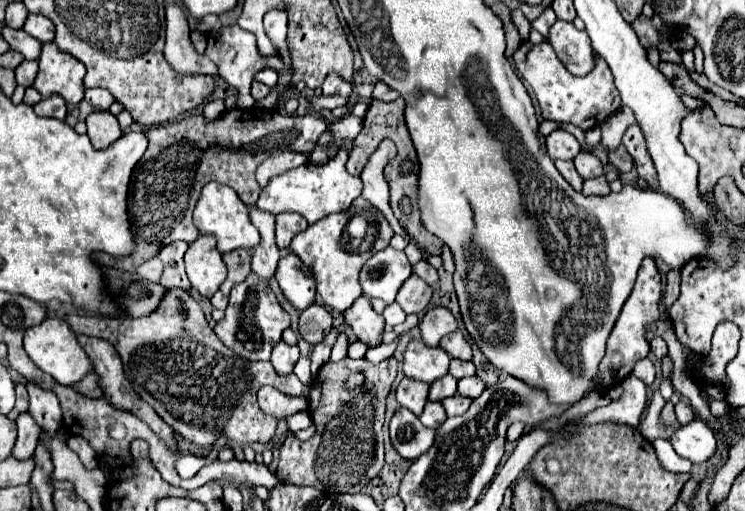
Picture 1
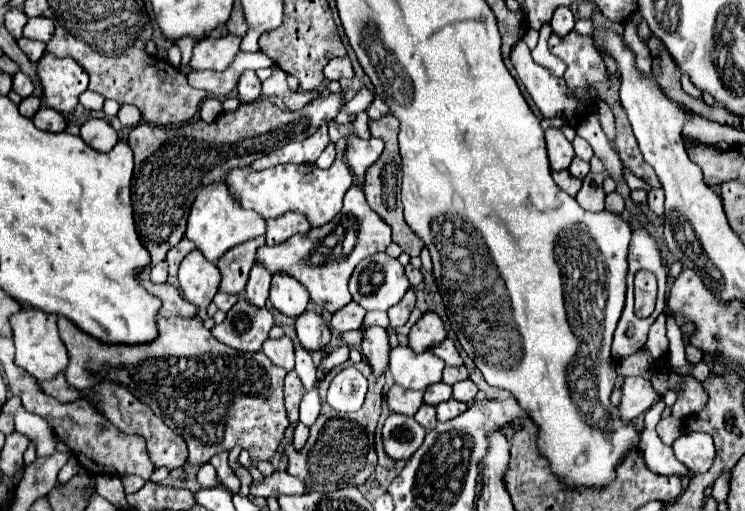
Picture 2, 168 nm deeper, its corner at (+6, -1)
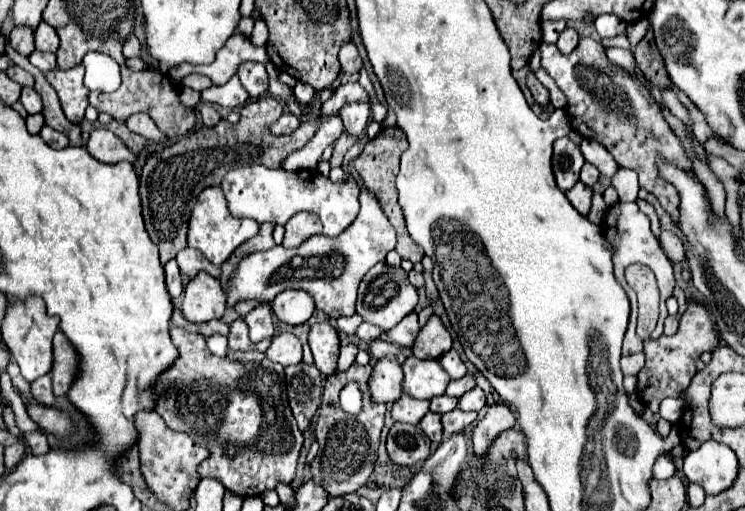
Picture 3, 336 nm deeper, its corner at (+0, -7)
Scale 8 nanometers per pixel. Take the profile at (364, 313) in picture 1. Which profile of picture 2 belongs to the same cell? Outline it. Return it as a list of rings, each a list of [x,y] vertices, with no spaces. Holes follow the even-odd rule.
[[[361,326],[363,340],[361,340],[361,350],[369,364],[373,366],[373,372],[383,374],[387,368],[387,354],[389,354],[389,338],[387,330],[381,326]]]

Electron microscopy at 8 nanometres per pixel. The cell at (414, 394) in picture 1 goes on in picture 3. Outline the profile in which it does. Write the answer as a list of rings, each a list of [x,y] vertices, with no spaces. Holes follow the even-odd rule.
[[[401,394],[399,402],[391,406],[391,416],[395,422],[407,422],[407,424],[417,424],[425,414],[429,412],[429,402],[427,400],[417,400],[411,398],[409,394]]]

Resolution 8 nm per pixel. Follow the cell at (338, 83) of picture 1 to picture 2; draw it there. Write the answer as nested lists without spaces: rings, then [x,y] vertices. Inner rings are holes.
[[[333,58],[325,70],[323,70],[325,78],[327,80],[341,80],[341,78],[353,78],[353,68],[351,68],[351,62],[349,58]]]

